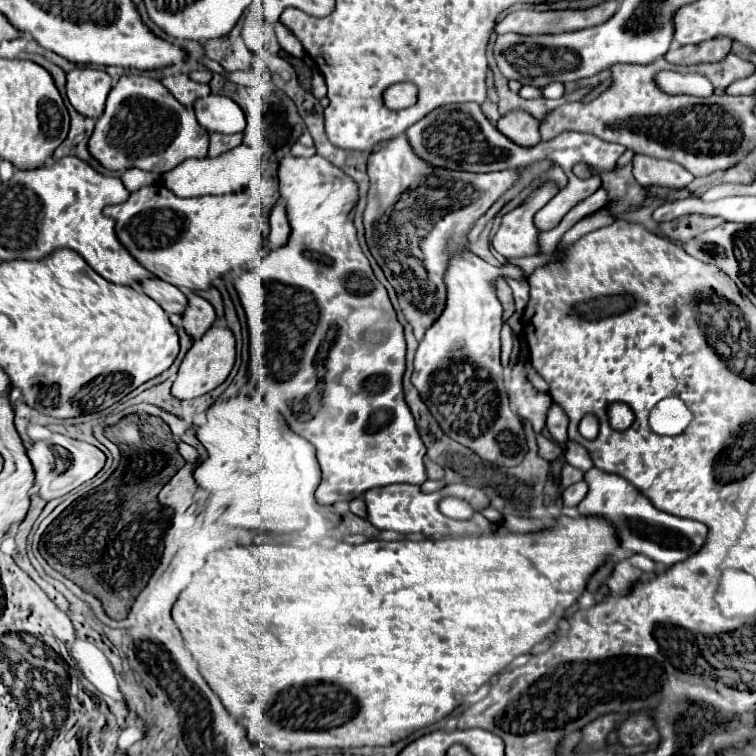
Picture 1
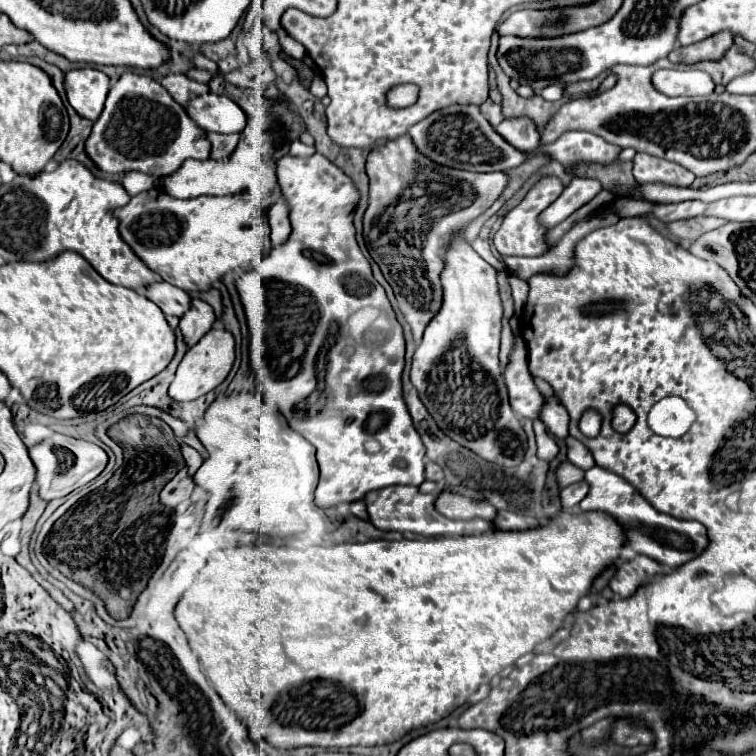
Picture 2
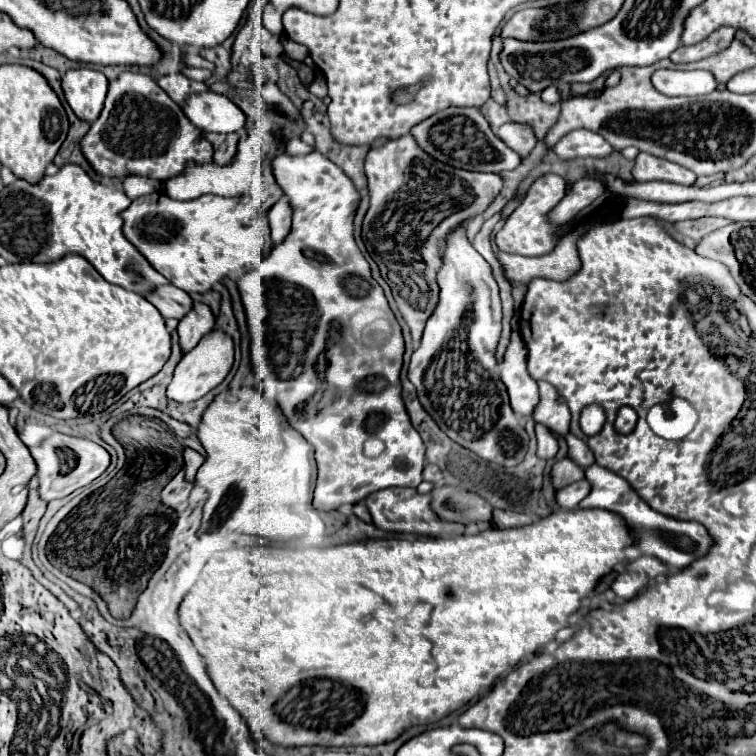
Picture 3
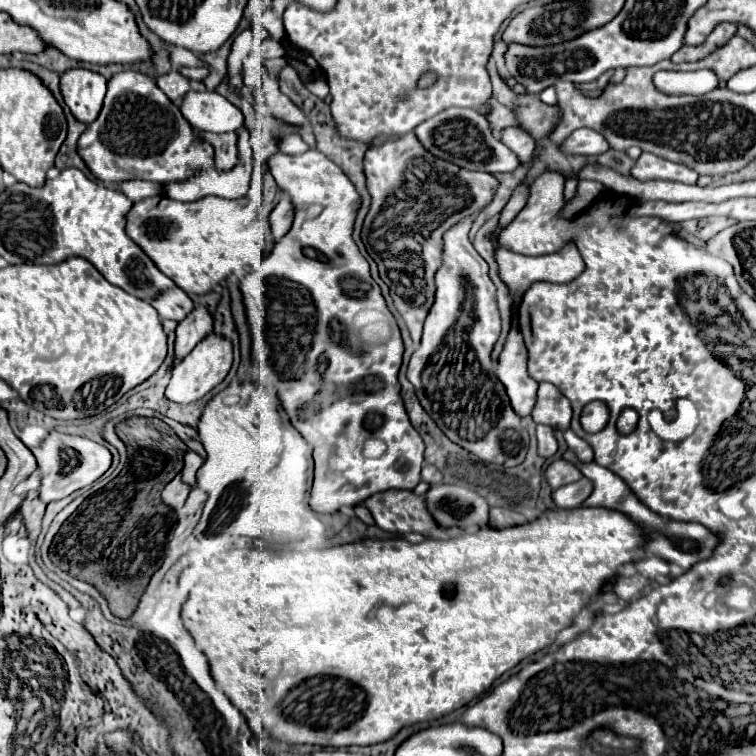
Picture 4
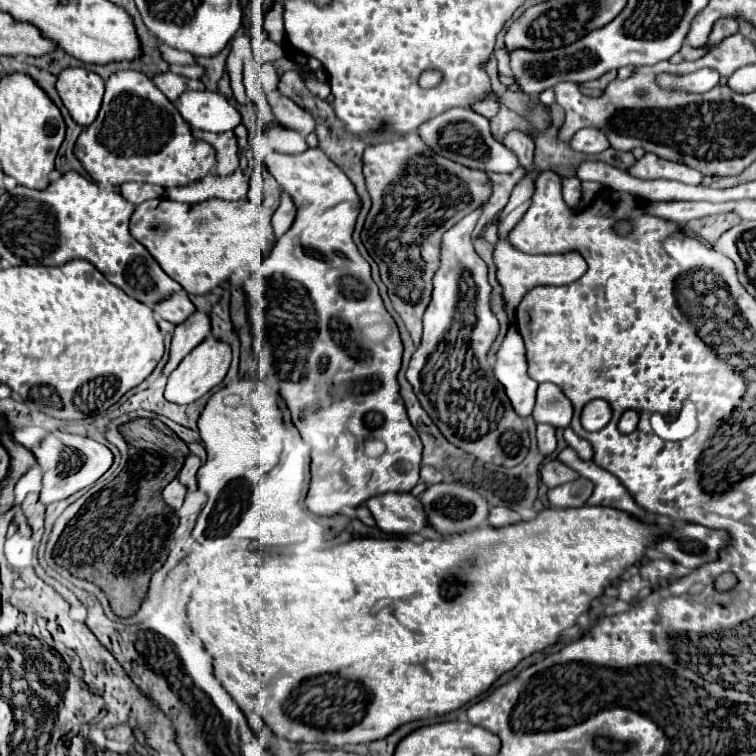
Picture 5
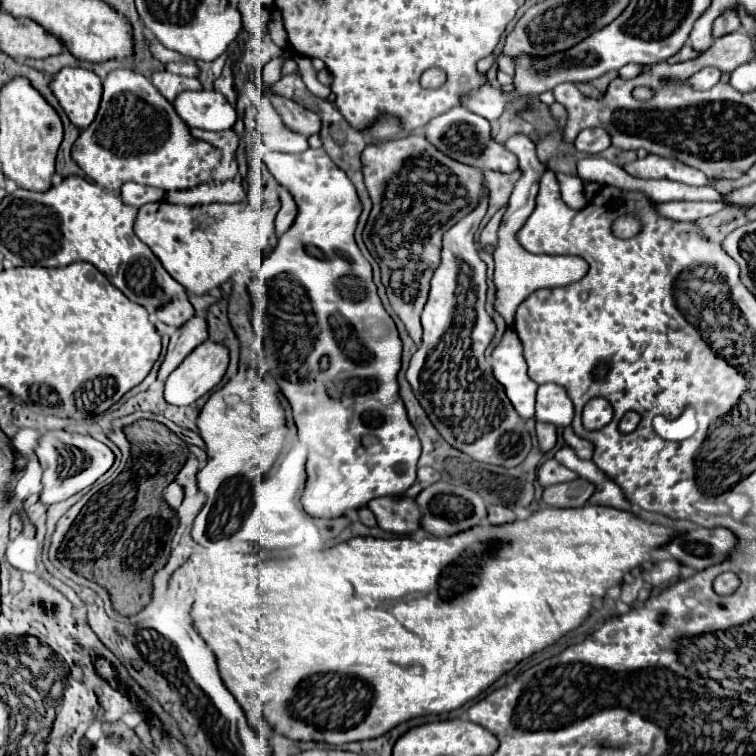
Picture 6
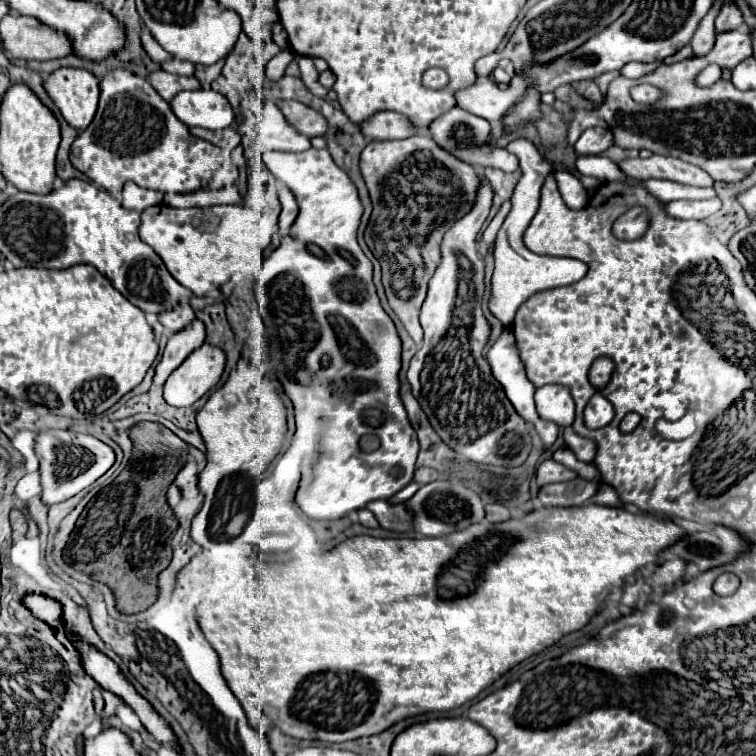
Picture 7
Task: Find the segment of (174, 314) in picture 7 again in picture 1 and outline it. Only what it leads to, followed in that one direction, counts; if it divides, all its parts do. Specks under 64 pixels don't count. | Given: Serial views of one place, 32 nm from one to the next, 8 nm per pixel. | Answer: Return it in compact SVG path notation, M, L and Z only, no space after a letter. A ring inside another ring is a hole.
M146 278L144 282L140 282L140 288L146 296L156 300L168 314L172 314L172 312L182 314L186 308L186 296L176 286L164 282L160 278Z

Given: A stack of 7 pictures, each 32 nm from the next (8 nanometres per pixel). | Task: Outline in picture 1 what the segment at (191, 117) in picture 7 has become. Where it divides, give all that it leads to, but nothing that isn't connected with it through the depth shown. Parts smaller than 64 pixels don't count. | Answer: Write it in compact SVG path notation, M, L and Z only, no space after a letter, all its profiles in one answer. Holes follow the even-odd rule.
M210 94L206 98L200 98L194 104L194 112L198 122L208 132L220 132L220 134L236 134L246 130L246 116L240 110L236 102L232 102L226 96Z

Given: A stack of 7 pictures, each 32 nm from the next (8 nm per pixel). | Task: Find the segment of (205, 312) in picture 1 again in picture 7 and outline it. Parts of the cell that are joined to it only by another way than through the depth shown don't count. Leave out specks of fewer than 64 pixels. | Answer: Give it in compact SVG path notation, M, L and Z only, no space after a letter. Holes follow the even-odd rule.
M194 318L192 326L186 326L184 330L180 330L180 334L172 334L168 338L164 356L156 368L156 376L154 376L154 384L164 384L166 378L198 348L202 346L206 340L206 326L202 320Z

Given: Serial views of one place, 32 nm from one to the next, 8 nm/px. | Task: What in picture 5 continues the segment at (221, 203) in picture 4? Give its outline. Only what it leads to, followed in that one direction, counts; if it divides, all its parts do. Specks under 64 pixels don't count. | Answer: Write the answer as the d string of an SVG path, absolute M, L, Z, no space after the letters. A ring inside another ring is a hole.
M154 198L134 208L130 234L188 294L208 294L238 270L256 272L262 260L258 206L252 206L246 198L236 202L214 198L198 204Z

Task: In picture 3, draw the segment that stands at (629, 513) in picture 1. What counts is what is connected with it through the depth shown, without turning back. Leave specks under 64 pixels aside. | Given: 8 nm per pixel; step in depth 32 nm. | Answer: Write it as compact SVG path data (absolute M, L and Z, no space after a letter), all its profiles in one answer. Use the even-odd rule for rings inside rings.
M594 463L584 470L585 478L590 482L592 490L590 494L580 502L580 508L600 508L600 510L610 510L614 514L618 514L626 526L630 528L630 534L634 538L634 548L638 548L642 554L654 556L658 560L662 560L666 566L676 566L676 568L684 568L690 562L702 558L710 544L712 538L708 536L708 530L698 524L698 522L686 522L686 520L676 520L670 516L664 516L656 510L652 510L634 490L632 486L620 478L618 474L606 470L606 468L598 466Z

